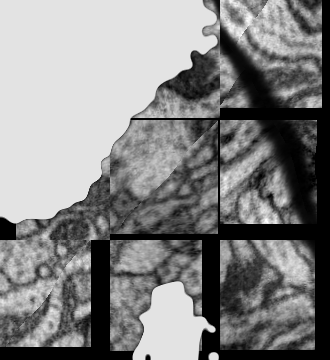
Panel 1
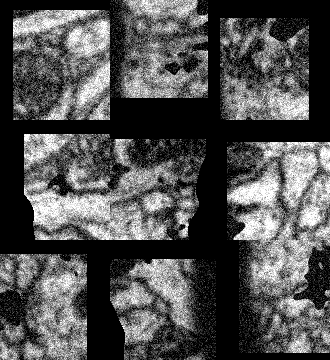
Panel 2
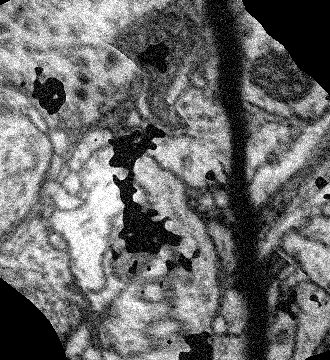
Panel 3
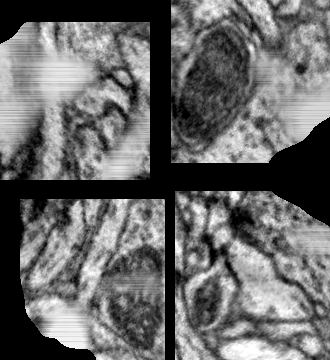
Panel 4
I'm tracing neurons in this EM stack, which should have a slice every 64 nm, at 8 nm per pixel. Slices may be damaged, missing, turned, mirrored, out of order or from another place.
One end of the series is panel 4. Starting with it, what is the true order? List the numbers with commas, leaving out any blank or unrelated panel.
4, 3, 2, 1

